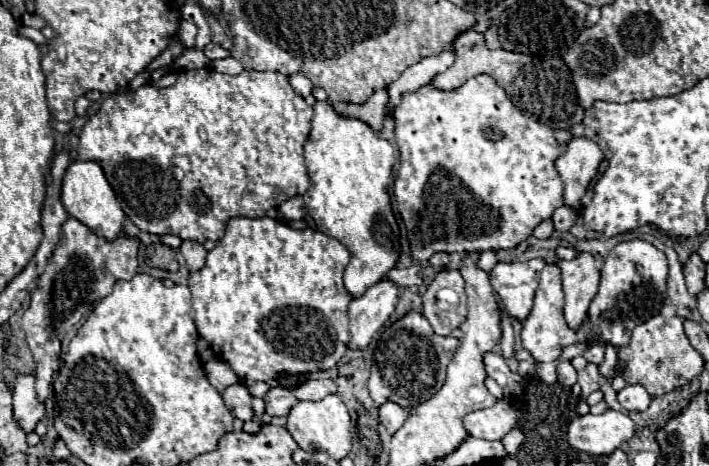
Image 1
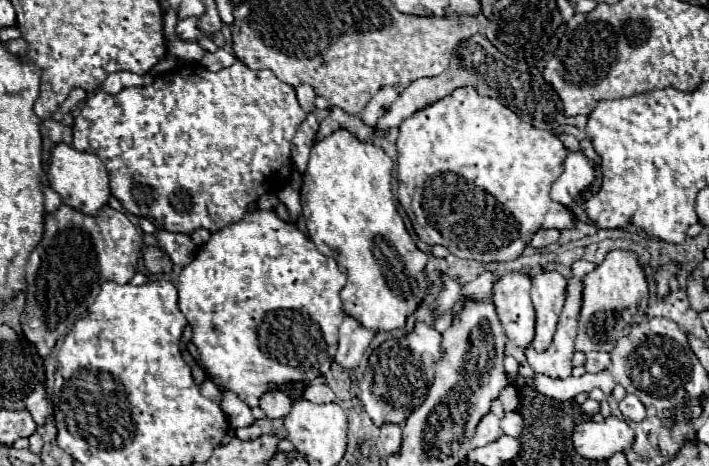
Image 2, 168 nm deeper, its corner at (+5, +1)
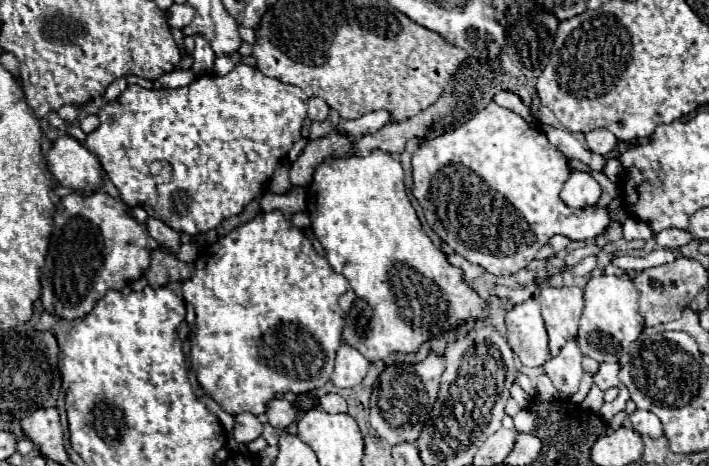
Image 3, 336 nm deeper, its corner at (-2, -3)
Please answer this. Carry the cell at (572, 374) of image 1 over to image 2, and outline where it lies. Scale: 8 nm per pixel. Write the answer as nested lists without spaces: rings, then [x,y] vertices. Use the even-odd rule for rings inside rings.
[[[570,276],[566,286],[566,302],[558,320],[558,330],[552,346],[546,352],[526,352],[526,360],[536,374],[546,374],[550,378],[568,378],[572,374],[572,354],[574,340],[578,332],[580,300],[584,284],[580,278]]]

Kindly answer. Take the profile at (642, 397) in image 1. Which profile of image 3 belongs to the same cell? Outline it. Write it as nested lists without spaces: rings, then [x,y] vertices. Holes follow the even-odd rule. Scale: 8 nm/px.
[[[635,410],[631,416],[629,416],[633,428],[639,432],[639,434],[645,434],[649,438],[661,438],[663,436],[663,430],[661,430],[661,422],[655,414],[647,412],[647,410]]]

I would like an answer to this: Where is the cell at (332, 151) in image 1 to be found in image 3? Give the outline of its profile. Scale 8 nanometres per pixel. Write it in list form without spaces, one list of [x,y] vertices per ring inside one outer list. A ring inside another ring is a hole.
[[[373,150],[363,158],[347,156],[325,160],[317,166],[313,182],[307,186],[305,194],[315,238],[323,244],[331,268],[337,274],[343,274],[349,282],[349,290],[339,296],[339,306],[345,312],[343,342],[359,350],[369,362],[383,360],[395,352],[419,352],[427,340],[455,330],[463,322],[477,322],[489,316],[487,302],[467,286],[463,270],[449,264],[447,256],[423,232],[417,212],[405,192],[403,168],[391,158],[391,154]]]

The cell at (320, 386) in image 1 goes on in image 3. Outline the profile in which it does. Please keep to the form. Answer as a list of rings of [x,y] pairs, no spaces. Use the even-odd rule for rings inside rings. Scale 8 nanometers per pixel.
[[[325,394],[321,398],[321,408],[329,414],[339,414],[339,412],[347,412],[347,402],[339,394]]]

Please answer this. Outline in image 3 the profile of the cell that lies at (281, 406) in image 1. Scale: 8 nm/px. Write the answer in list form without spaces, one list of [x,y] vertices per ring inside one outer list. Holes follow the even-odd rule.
[[[275,398],[267,406],[267,418],[269,418],[271,426],[283,430],[297,418],[297,412],[295,412],[293,404],[287,402],[285,398]]]

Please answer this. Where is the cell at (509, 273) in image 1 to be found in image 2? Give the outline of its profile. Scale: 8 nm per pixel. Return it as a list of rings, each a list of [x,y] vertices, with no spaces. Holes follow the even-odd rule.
[[[508,272],[494,282],[492,300],[506,336],[520,348],[528,348],[534,338],[534,308],[530,302],[530,276]]]

